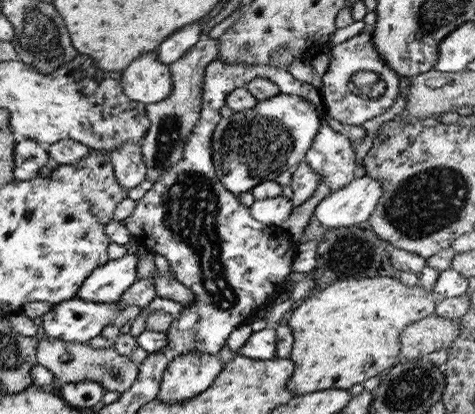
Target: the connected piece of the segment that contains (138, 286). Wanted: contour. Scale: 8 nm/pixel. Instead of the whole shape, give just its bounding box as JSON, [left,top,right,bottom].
[40,278,156,343]

